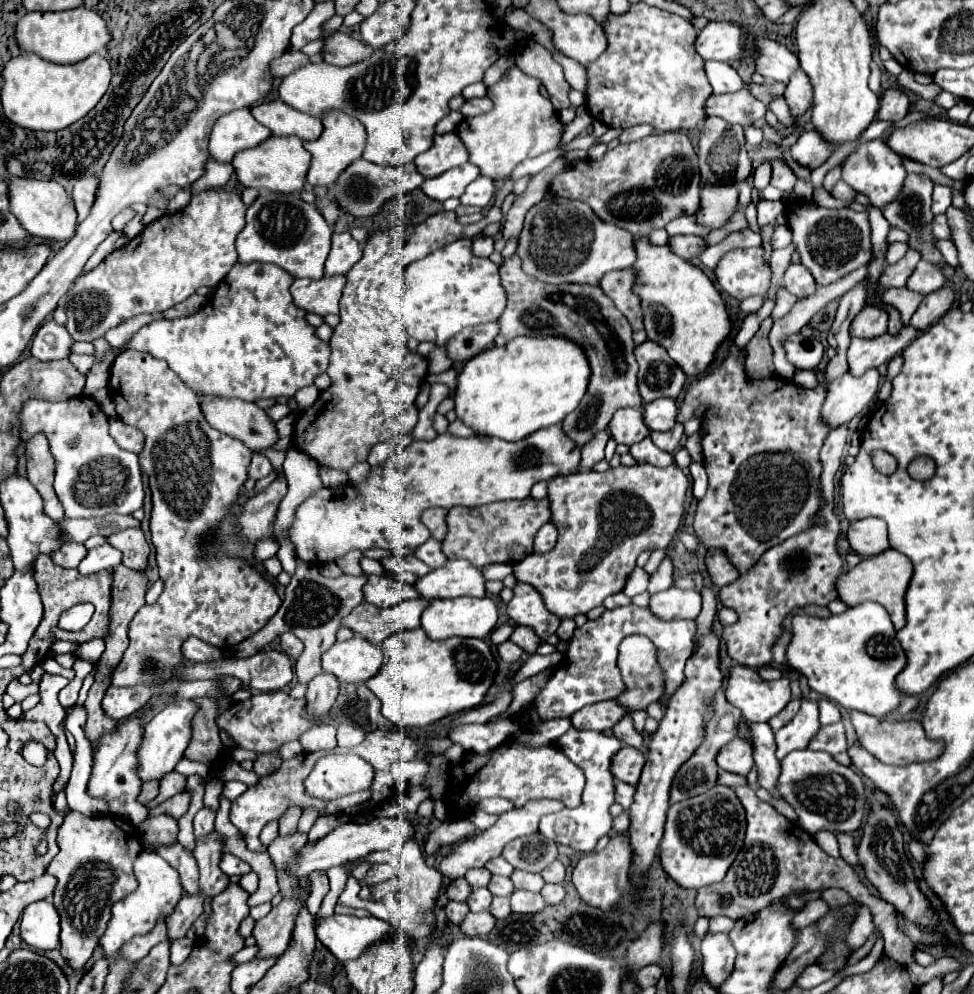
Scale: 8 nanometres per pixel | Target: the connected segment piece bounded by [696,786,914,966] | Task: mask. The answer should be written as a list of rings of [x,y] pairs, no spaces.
[[[738,786],[734,790],[746,810],[748,826],[746,826],[744,846],[742,846],[740,854],[736,856],[736,860],[732,862],[732,866],[722,882],[698,890],[696,910],[700,916],[706,916],[706,918],[728,916],[732,920],[738,920],[738,918],[760,912],[774,900],[786,896],[790,890],[842,888],[848,894],[852,894],[852,898],[856,898],[860,904],[866,904],[870,908],[874,926],[880,930],[880,934],[884,938],[886,954],[904,966],[914,962],[912,960],[914,944],[912,944],[910,936],[906,936],[898,928],[898,916],[896,916],[896,910],[892,904],[872,896],[852,866],[848,866],[842,858],[832,858],[832,856],[824,854],[808,832],[800,830],[800,826],[796,822],[790,822],[788,818],[784,818],[768,802],[758,800],[750,786]]]

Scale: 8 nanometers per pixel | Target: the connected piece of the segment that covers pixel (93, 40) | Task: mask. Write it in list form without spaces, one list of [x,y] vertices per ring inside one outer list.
[[[82,6],[66,12],[28,12],[18,20],[14,38],[22,52],[34,52],[36,56],[56,64],[80,62],[94,52],[104,52],[110,42],[106,22],[96,12]]]

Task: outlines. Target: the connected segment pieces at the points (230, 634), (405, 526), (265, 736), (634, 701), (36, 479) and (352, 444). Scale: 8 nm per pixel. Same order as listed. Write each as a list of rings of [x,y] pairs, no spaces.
[[[124,350],[116,356],[108,382],[108,394],[116,404],[116,412],[122,422],[142,430],[146,436],[140,464],[150,478],[154,504],[150,520],[152,544],[156,546],[160,578],[166,582],[160,598],[154,604],[146,604],[144,608],[140,608],[130,622],[130,646],[112,672],[112,686],[162,686],[168,682],[184,682],[178,670],[186,662],[182,654],[182,644],[186,642],[186,638],[196,636],[214,648],[238,646],[240,642],[262,630],[282,602],[276,594],[274,584],[262,572],[252,568],[244,558],[232,556],[216,544],[208,544],[216,542],[208,536],[220,528],[222,520],[230,514],[232,506],[240,498],[244,482],[248,480],[252,452],[240,440],[214,430],[206,422],[196,396],[180,382],[180,378],[176,378],[176,372],[172,372],[164,360],[156,360],[148,352]]]
[[[560,424],[536,430],[536,434],[530,434],[528,438],[518,442],[506,442],[502,438],[490,438],[480,434],[470,438],[458,438],[448,432],[438,434],[430,442],[414,440],[410,446],[392,452],[384,464],[372,466],[368,476],[358,484],[346,482],[346,488],[340,486],[338,490],[322,486],[304,502],[304,506],[302,504],[298,506],[290,536],[296,546],[296,556],[312,564],[334,562],[344,554],[348,554],[350,550],[360,552],[366,552],[370,548],[416,550],[424,540],[428,540],[426,526],[420,522],[424,510],[436,506],[446,510],[454,506],[476,508],[482,504],[490,504],[494,500],[522,500],[530,496],[530,488],[534,486],[534,482],[550,480],[560,474],[578,472],[578,464],[580,464],[580,450],[572,446],[572,440],[564,434],[564,430],[560,430]]]
[[[285,691],[264,692],[253,695],[246,702],[236,702],[231,705],[228,710],[224,710],[218,716],[218,728],[224,730],[238,748],[244,750],[254,750],[260,752],[262,758],[258,758],[254,762],[254,770],[258,772],[258,776],[264,774],[272,774],[274,770],[280,768],[280,758],[274,756],[274,752],[290,740],[298,740],[298,736],[312,728],[314,724],[308,722],[302,716],[304,710],[304,700],[294,700],[290,698],[290,694]]]
[[[630,636],[630,638],[622,640],[620,656],[618,656],[618,666],[620,666],[624,682],[628,686],[628,690],[618,700],[630,712],[646,708],[650,702],[662,698],[662,694],[666,690],[666,674],[664,674],[664,670],[658,664],[655,646],[646,636]]]
[[[38,432],[28,440],[26,444],[28,452],[28,472],[26,478],[34,484],[34,488],[40,492],[44,500],[44,510],[52,520],[64,520],[64,508],[60,506],[60,500],[56,498],[56,492],[52,488],[54,482],[54,456],[48,446],[48,438],[44,432]]]
[[[444,212],[440,216],[428,218],[424,224],[406,228],[396,226],[386,232],[376,232],[368,238],[364,246],[362,260],[346,274],[348,282],[344,286],[342,298],[340,298],[340,324],[334,328],[334,334],[330,338],[330,366],[328,376],[332,378],[332,386],[320,394],[320,400],[316,408],[306,410],[298,422],[294,432],[294,444],[312,456],[318,464],[348,470],[356,462],[364,462],[368,456],[368,450],[398,434],[410,434],[416,426],[418,408],[414,406],[416,394],[420,390],[422,378],[428,374],[428,360],[420,354],[414,354],[408,350],[410,336],[406,334],[406,326],[402,320],[402,294],[404,294],[404,268],[412,264],[414,260],[422,260],[434,250],[460,240],[460,238],[474,238],[486,228],[488,220],[480,220],[476,224],[462,226],[456,222],[454,212]]]

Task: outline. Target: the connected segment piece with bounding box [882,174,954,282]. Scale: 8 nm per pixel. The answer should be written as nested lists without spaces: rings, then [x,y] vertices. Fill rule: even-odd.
[[[908,174],[906,182],[904,182],[904,190],[900,194],[900,198],[896,202],[892,202],[892,206],[886,206],[882,210],[884,218],[890,222],[890,226],[900,228],[908,234],[908,248],[918,250],[922,254],[922,260],[938,266],[946,278],[946,282],[952,280],[954,276],[954,268],[948,266],[948,262],[944,260],[944,256],[940,254],[940,250],[936,248],[936,236],[932,234],[932,222],[934,222],[934,214],[932,214],[932,180],[924,174]]]

